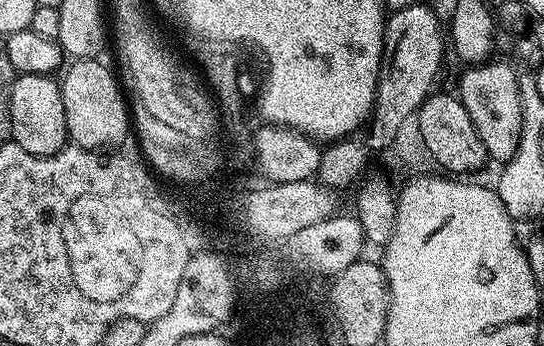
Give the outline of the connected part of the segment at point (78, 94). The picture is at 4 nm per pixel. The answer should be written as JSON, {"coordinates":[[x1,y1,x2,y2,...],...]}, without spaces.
{"coordinates":[[97,57,73,59,70,67,64,68,65,76,59,79,63,93,63,114,67,116,68,142,74,147,95,152,112,148,109,147,112,143,119,142,131,131,131,111,127,105,125,108,125,99,121,96,122,84,114,68,109,68,101,61]]}

